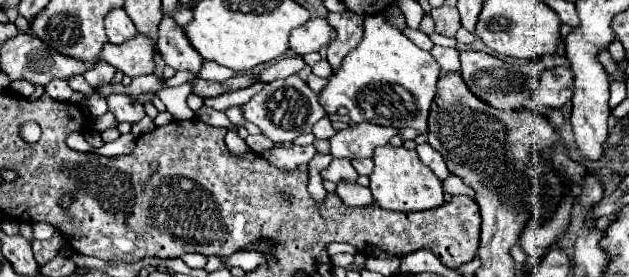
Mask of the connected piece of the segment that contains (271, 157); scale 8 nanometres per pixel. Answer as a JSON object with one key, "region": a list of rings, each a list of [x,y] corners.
{"region":[[[295,145],[293,149],[271,147],[271,149],[263,151],[261,155],[269,165],[273,165],[281,171],[293,171],[295,167],[299,167],[299,159],[313,159],[315,157],[315,147],[313,145],[305,145],[305,147]]]}

